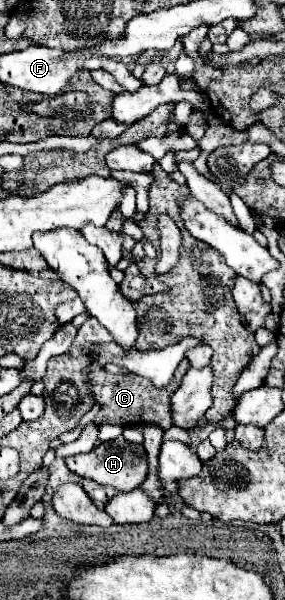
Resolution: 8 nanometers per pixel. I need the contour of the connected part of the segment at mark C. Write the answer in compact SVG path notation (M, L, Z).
M185 359L179 363L179 367L173 375L173 381L165 389L155 389L149 379L143 379L135 373L111 375L101 365L95 363L89 373L89 381L93 385L91 387L93 397L101 405L101 413L97 415L95 423L97 425L101 425L101 423L117 423L117 425L135 425L137 423L139 425L139 421L141 421L141 423L157 423L157 427L169 429L173 425L173 421L171 421L171 393L177 391L181 377L187 369L189 369L189 361Z

